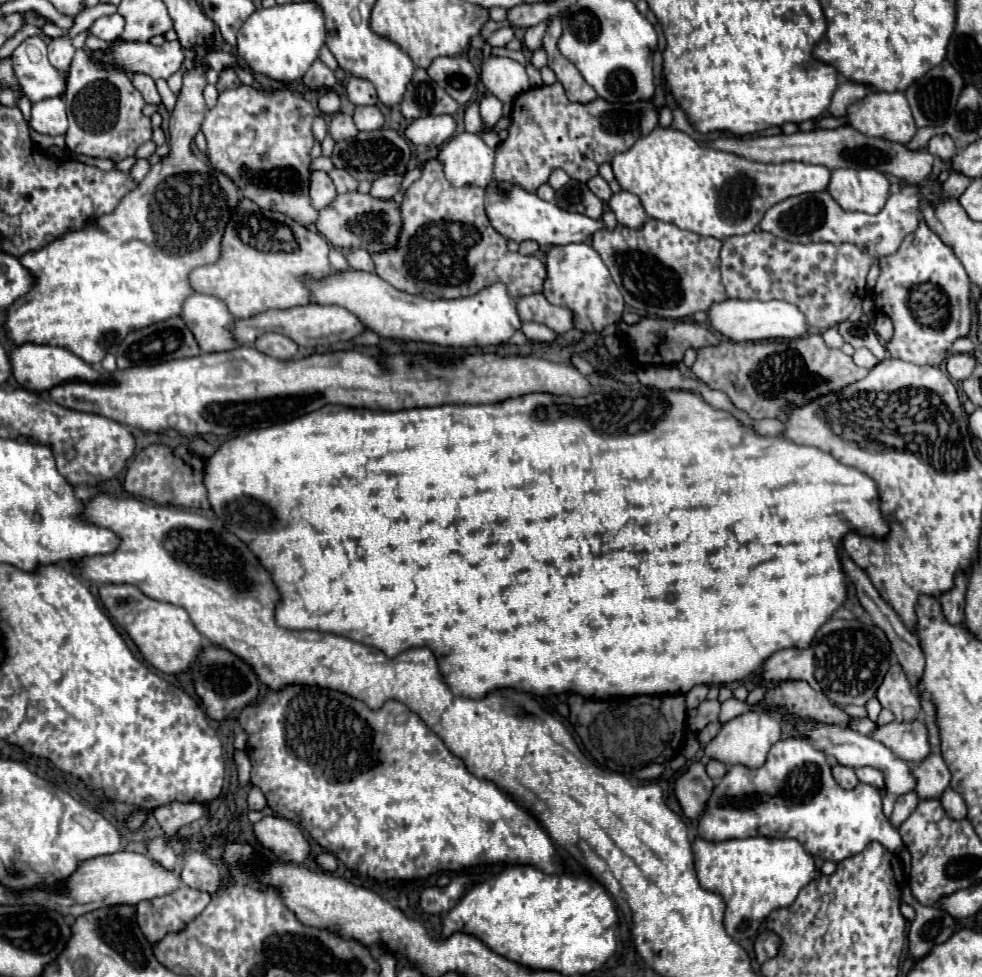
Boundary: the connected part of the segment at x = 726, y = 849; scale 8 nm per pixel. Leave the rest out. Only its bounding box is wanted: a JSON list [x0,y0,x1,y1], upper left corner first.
[692,837,820,941]

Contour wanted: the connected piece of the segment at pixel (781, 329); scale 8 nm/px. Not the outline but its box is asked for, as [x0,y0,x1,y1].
[708,299,808,341]

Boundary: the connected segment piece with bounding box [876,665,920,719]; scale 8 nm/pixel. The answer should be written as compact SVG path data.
M894 665L888 669L888 673L886 673L882 685L878 687L876 695L878 695L878 701L882 703L882 707L890 709L896 715L896 719L902 719L900 713L908 705L914 709L920 709L920 699L912 691L908 677L900 665Z

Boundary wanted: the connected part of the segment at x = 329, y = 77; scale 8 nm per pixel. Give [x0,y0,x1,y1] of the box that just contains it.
[304,59,336,89]

